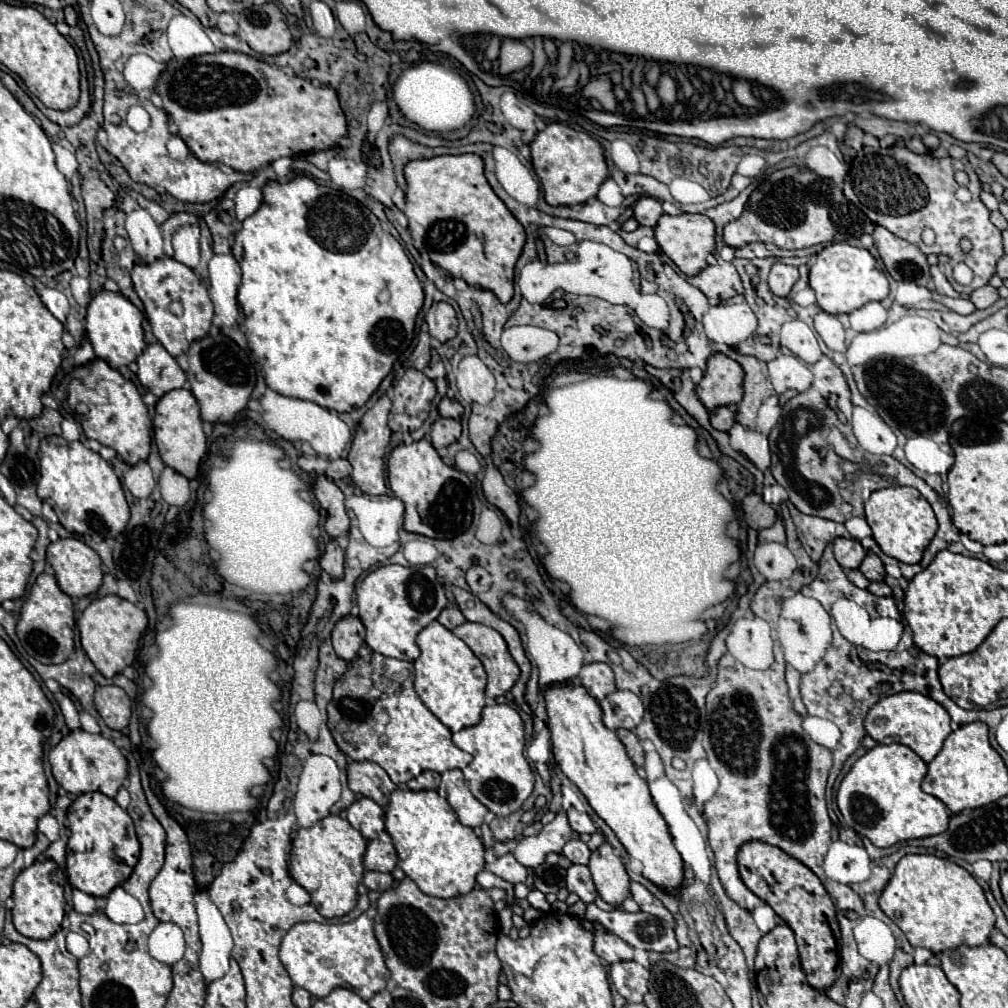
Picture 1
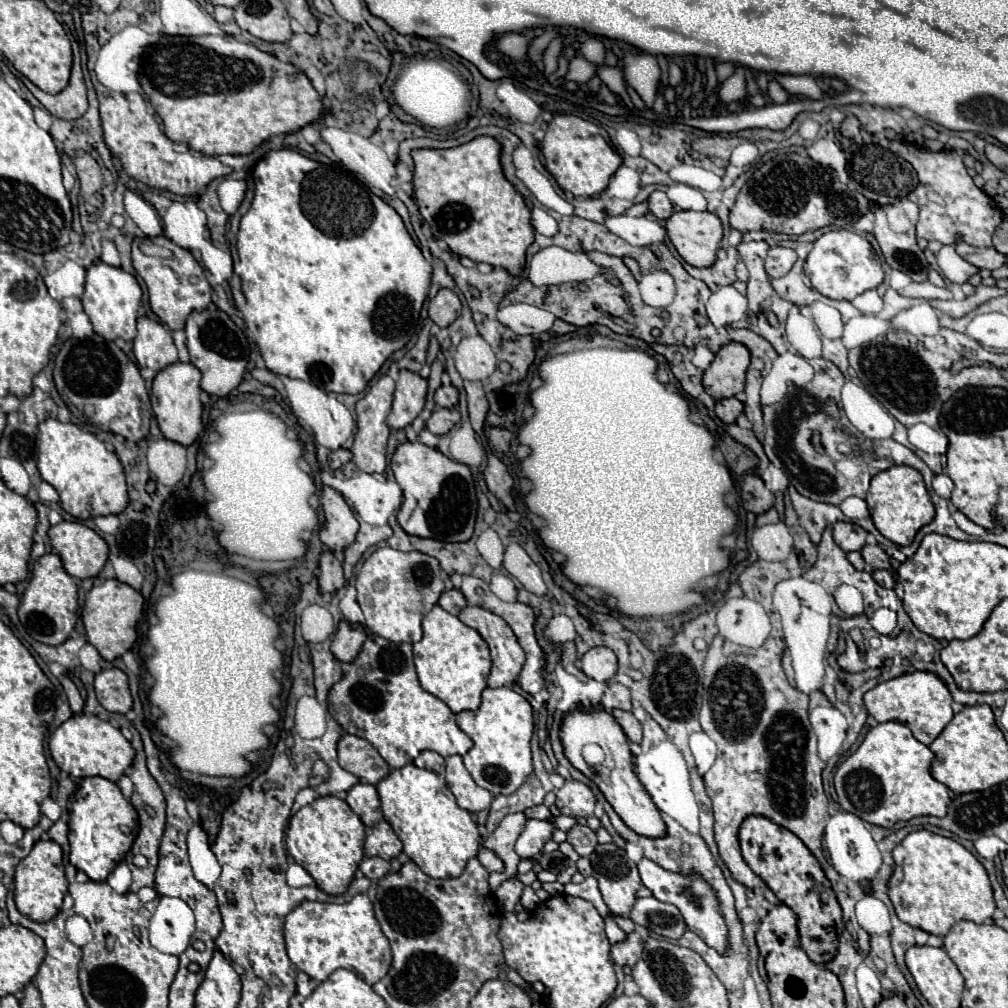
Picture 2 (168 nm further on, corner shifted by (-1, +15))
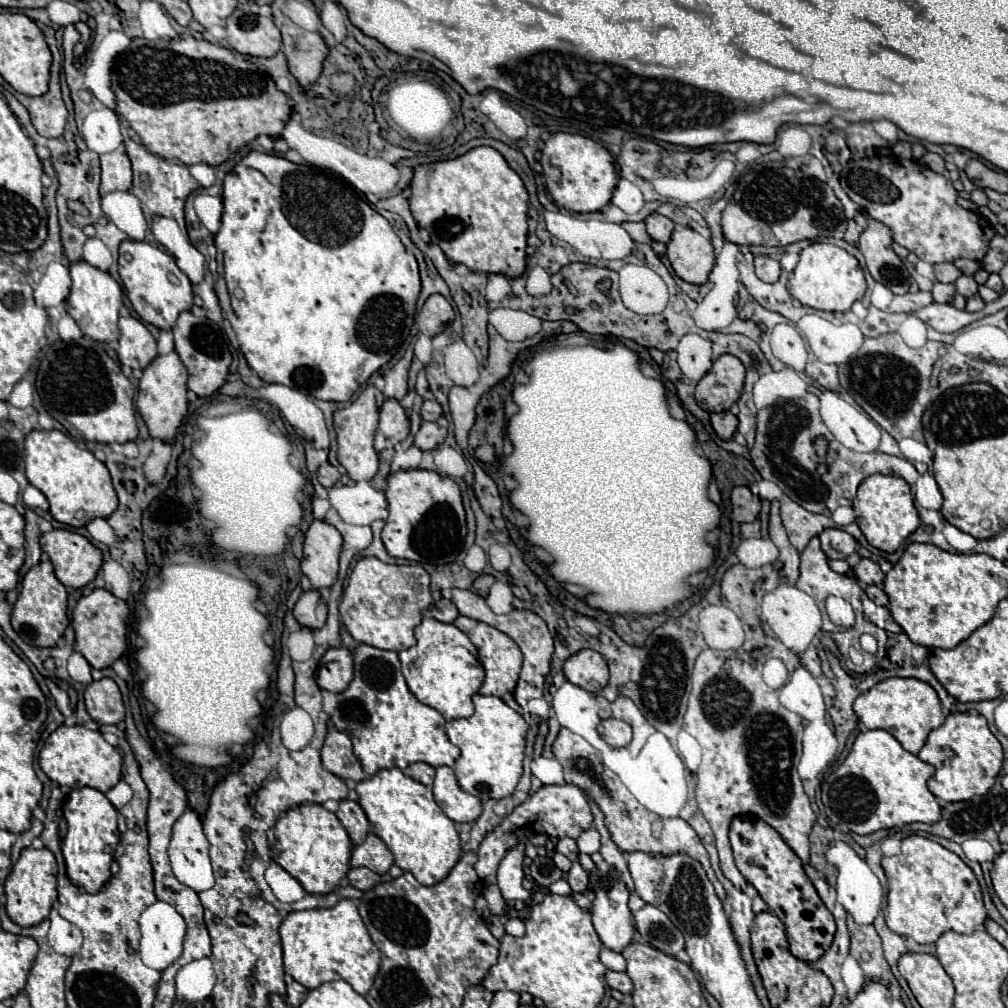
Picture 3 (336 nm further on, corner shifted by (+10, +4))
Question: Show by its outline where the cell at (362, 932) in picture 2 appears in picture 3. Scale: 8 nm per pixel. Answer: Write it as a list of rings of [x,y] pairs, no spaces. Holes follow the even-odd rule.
[[[341,899],[329,909],[291,911],[279,929],[283,945],[283,967],[305,989],[315,989],[321,983],[345,979],[359,993],[365,995],[379,971],[379,949],[371,941],[355,901]]]

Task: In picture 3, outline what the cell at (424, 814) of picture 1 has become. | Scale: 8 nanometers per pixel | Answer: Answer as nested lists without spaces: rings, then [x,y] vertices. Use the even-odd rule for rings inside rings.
[[[391,767],[357,783],[355,789],[373,833],[387,843],[397,867],[413,873],[421,885],[435,885],[449,875],[461,859],[463,849],[455,823],[435,803],[429,787],[403,775],[397,767]]]

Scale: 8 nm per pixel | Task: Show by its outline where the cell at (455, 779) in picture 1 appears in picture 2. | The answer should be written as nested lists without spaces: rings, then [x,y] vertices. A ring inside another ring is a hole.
[[[458,754],[446,758],[446,784],[448,784],[450,792],[456,796],[458,806],[468,812],[480,812],[480,810],[490,808],[490,804],[492,804],[490,792],[480,788],[472,780],[468,770],[464,768],[462,756],[458,756]]]

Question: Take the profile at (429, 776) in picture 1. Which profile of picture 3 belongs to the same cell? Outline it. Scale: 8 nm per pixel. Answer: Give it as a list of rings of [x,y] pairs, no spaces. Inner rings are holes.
[[[413,763],[405,769],[405,775],[409,775],[411,779],[423,783],[425,787],[431,787],[433,785],[433,779],[435,779],[435,769],[427,763]]]

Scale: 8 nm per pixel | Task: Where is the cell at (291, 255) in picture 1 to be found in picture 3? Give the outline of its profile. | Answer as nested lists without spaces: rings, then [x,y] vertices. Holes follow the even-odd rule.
[[[251,151],[223,181],[223,205],[225,213],[221,219],[221,229],[215,235],[215,245],[221,249],[225,257],[225,279],[231,295],[231,307],[239,319],[237,323],[237,341],[241,353],[245,355],[249,367],[265,381],[265,383],[281,383],[293,387],[305,395],[313,395],[321,401],[349,401],[353,393],[363,385],[381,365],[385,365],[403,345],[407,339],[413,317],[415,317],[415,303],[421,291],[419,269],[413,255],[409,255],[389,225],[389,221],[379,215],[369,203],[339,175],[317,169],[313,165],[295,165],[283,157]]]

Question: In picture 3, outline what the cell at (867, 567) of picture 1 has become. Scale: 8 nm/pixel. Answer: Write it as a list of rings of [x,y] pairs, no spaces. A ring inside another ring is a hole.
[[[861,559],[855,567],[853,573],[859,581],[867,583],[867,585],[883,585],[883,577],[885,573],[879,569],[877,563],[873,563],[871,559]]]

